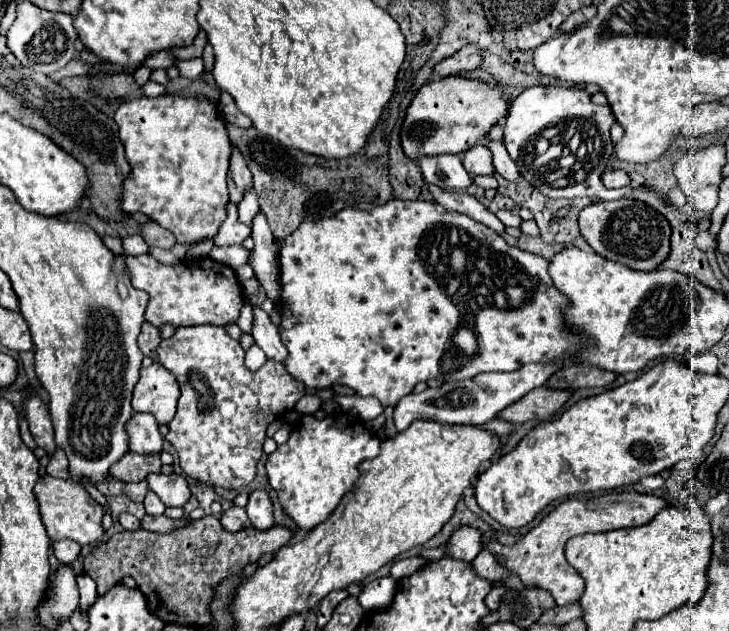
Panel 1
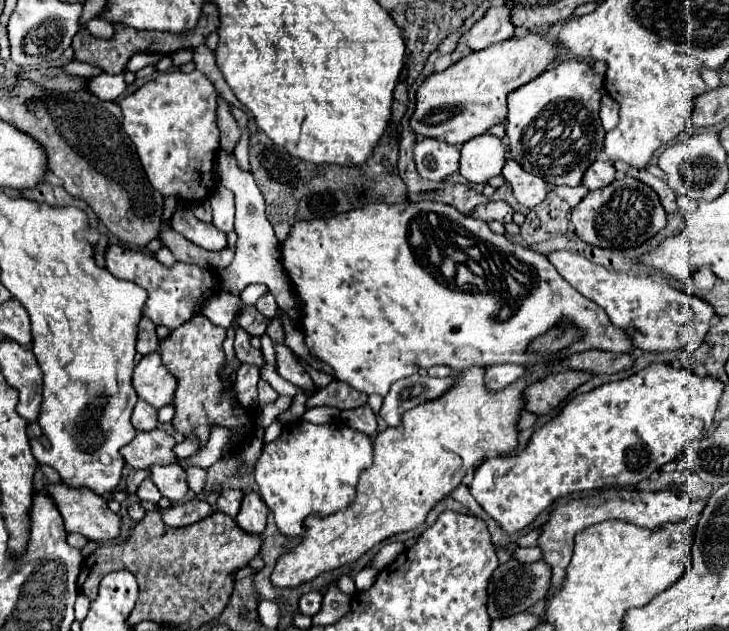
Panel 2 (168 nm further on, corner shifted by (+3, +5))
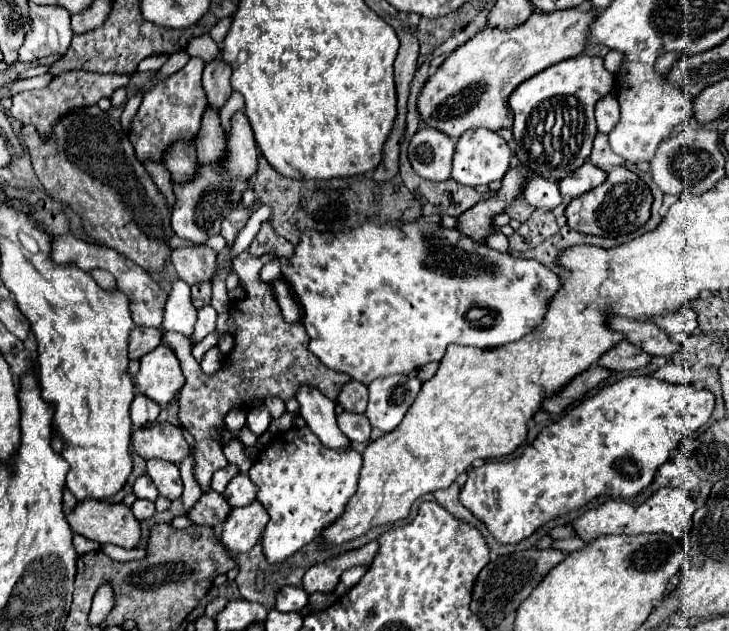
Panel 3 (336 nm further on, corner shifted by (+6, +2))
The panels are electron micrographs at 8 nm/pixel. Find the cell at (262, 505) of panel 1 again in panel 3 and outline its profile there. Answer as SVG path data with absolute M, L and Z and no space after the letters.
M252 501L246 507L236 507L222 523L220 541L226 545L226 549L230 549L232 555L246 553L262 537L266 521L268 513L262 509L262 505L258 505L258 501Z

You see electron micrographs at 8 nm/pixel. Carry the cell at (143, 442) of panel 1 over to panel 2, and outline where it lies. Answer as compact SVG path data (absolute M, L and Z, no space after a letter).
M139 398L137 404L135 404L131 422L133 422L133 426L135 426L137 430L149 432L149 430L157 428L157 410L155 410L151 404L147 404L145 400Z

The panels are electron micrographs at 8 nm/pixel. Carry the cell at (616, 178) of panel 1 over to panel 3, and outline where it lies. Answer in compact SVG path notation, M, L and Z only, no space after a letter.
M586 161L586 165L578 167L574 173L570 173L570 177L560 181L560 191L570 197L578 197L582 193L596 189L604 181L606 181L606 171L602 171L594 163Z

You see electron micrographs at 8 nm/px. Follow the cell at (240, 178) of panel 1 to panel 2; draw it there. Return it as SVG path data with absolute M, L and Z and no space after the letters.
M217 96L217 128L219 128L219 142L221 146L225 146L225 150L233 152L235 144L237 144L237 138L239 138L239 126L229 110L229 104L225 102L223 96Z

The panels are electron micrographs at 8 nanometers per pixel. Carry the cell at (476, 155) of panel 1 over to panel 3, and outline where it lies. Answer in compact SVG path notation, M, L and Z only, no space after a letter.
M470 129L456 143L452 179L458 181L460 185L468 185L468 187L502 181L502 177L506 175L506 171L510 167L510 159L512 159L512 149L498 133L488 131L488 129Z

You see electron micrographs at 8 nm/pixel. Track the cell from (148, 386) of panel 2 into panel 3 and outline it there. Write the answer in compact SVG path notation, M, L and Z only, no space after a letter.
M158 345L154 351L142 357L134 383L142 395L164 407L184 385L184 375L172 349Z

